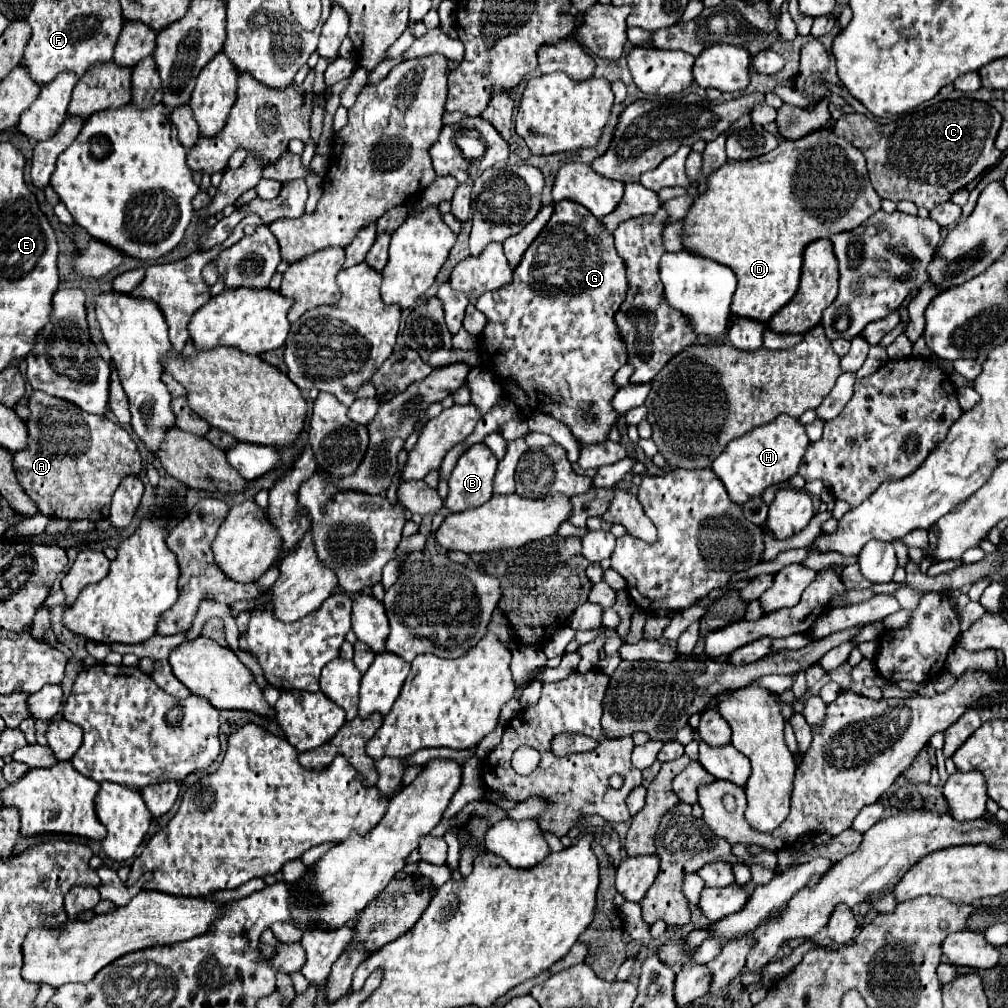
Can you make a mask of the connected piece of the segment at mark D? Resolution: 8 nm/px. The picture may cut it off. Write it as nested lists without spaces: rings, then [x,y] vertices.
[[[819,129],[801,141],[781,141],[777,149],[757,159],[727,161],[717,169],[707,181],[707,191],[695,199],[685,215],[683,247],[731,267],[739,281],[731,303],[733,313],[767,323],[797,293],[805,247],[817,239],[859,227],[879,209],[881,197],[871,187],[865,157],[831,129]]]

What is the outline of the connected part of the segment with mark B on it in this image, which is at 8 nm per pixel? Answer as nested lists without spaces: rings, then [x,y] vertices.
[[[483,443],[471,447],[457,461],[449,477],[449,493],[445,507],[451,513],[483,505],[493,495],[493,475],[497,471],[497,459]]]

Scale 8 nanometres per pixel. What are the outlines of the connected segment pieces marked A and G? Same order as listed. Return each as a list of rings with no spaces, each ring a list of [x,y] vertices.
[[[33,391],[33,395],[29,397],[29,409],[31,409],[31,419],[27,421],[29,449],[13,455],[15,473],[25,493],[37,503],[39,511],[47,517],[57,517],[67,521],[107,519],[111,497],[119,487],[119,483],[129,475],[141,477],[143,471],[143,459],[131,435],[121,425],[109,419],[93,417],[73,403],[67,403],[63,399],[51,397],[41,391]]]
[[[561,201],[561,205],[555,205],[545,229],[525,251],[521,265],[513,271],[513,281],[505,289],[483,293],[477,299],[475,307],[487,317],[477,345],[481,365],[487,367],[501,385],[513,381],[527,395],[533,413],[547,413],[565,423],[579,447],[603,443],[617,423],[617,411],[611,407],[611,399],[619,387],[613,383],[613,375],[629,357],[613,319],[625,295],[625,263],[615,251],[613,235],[587,209],[581,209],[581,205]]]

